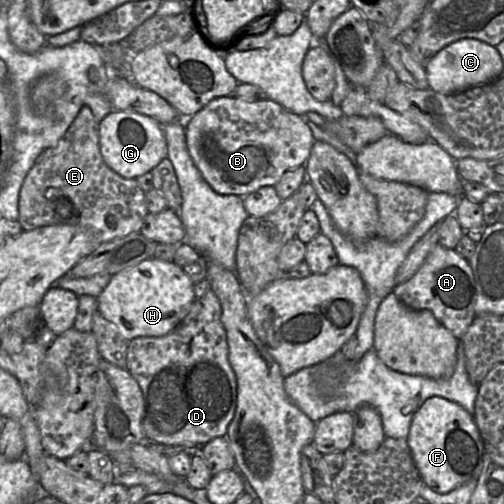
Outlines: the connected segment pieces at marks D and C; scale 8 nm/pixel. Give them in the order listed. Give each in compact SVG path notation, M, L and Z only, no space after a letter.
M208 290L201 298L196 299L185 318L170 333L161 337L138 337L128 342L126 354L126 370L138 383L143 399L144 413L142 418L142 428L145 441L162 445L187 445L202 446L207 442L218 438L226 437L229 424L231 423L237 405L237 382L235 373L228 360L228 344L226 331L221 322L221 303L212 290Z
M473 38L461 39L447 45L424 68L429 88L442 94L452 94L483 85L503 75L503 62L496 47Z

